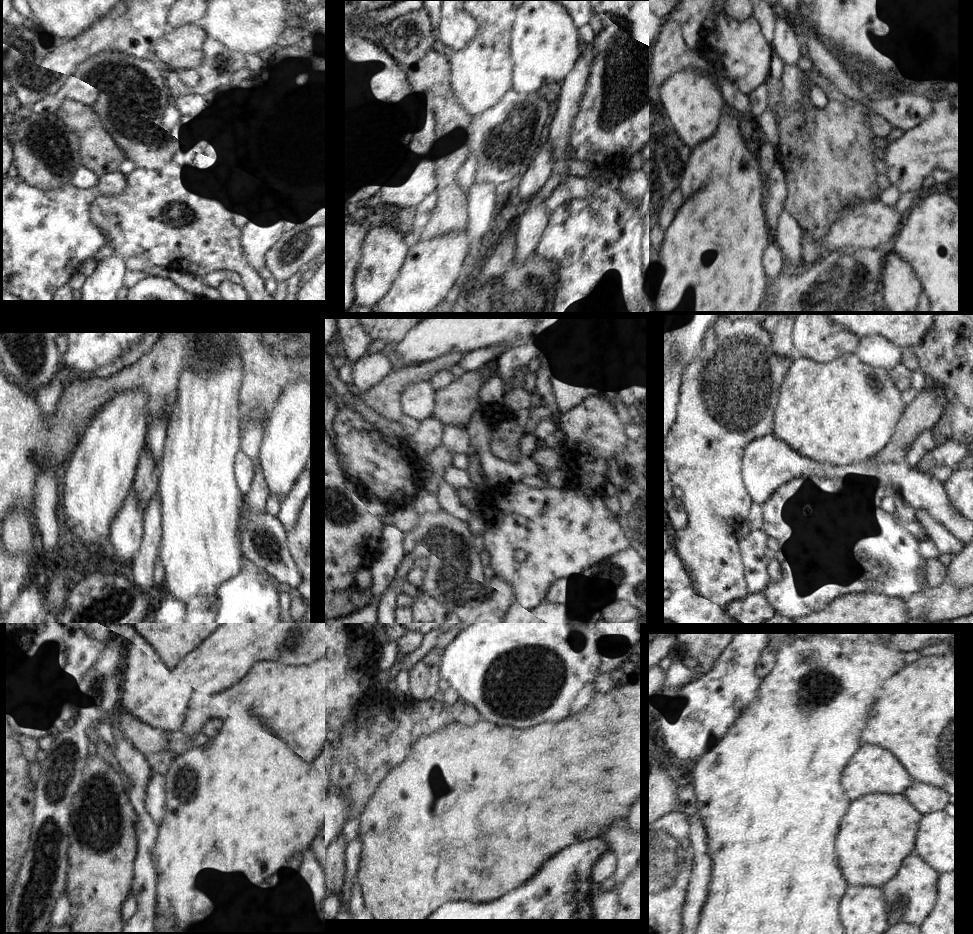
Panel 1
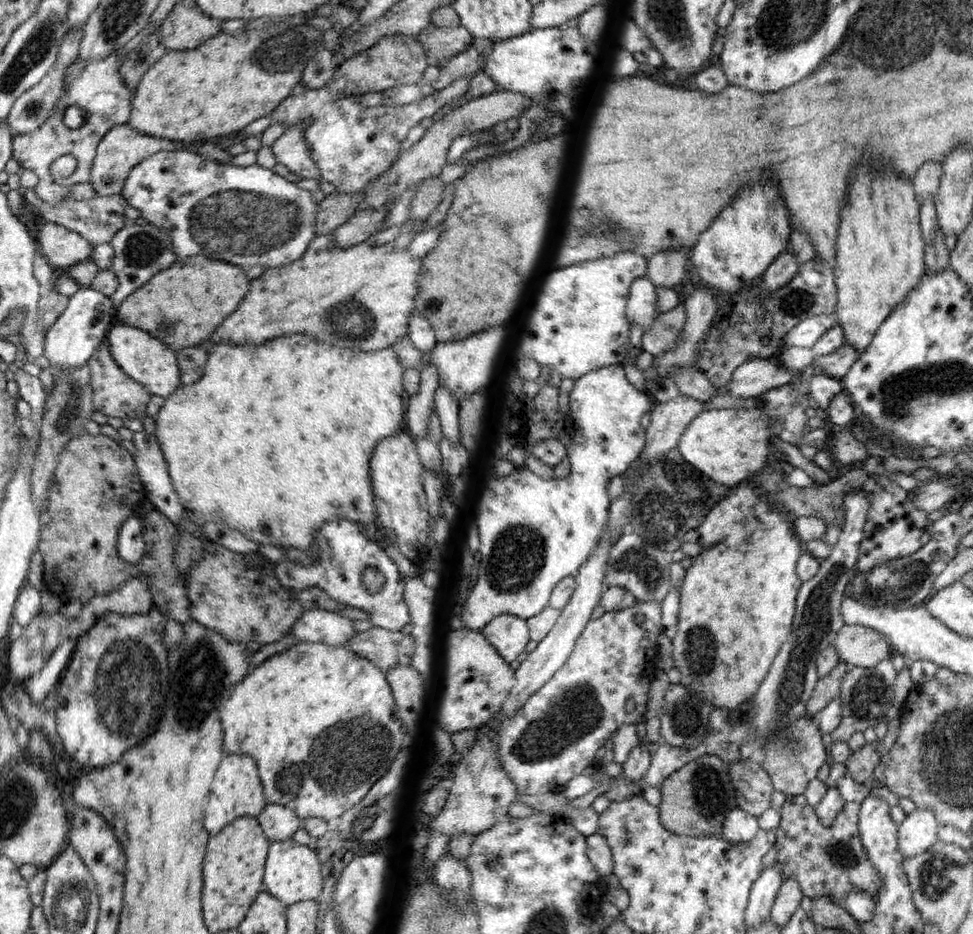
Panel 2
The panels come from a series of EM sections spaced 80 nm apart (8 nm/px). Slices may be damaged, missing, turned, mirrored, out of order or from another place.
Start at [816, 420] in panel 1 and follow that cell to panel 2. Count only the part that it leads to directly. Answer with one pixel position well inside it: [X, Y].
[207, 94]

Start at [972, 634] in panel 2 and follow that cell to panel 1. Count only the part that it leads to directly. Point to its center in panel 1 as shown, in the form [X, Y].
[901, 288]

